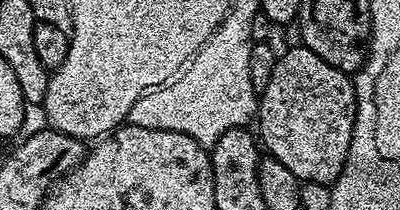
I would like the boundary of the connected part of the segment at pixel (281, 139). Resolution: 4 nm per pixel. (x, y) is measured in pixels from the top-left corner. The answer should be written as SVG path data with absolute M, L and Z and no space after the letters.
M296 45L276 58L273 77L258 96L257 135L266 154L281 161L303 183L330 185L349 157L356 113L352 76L321 61L308 47Z

